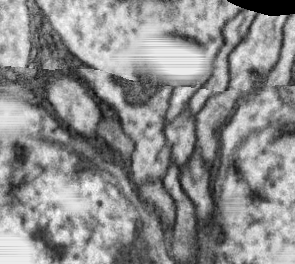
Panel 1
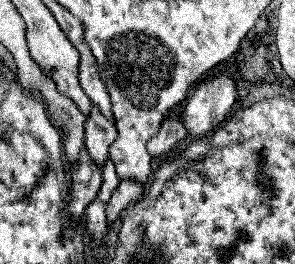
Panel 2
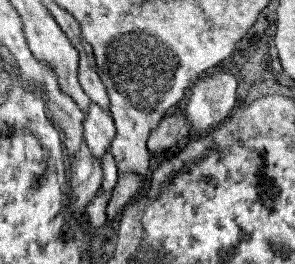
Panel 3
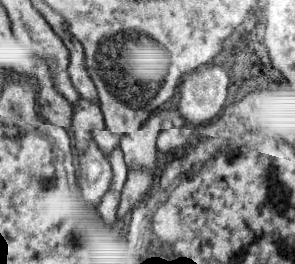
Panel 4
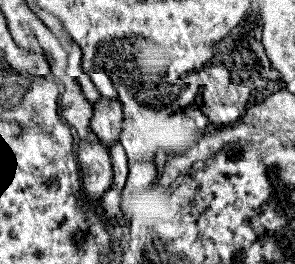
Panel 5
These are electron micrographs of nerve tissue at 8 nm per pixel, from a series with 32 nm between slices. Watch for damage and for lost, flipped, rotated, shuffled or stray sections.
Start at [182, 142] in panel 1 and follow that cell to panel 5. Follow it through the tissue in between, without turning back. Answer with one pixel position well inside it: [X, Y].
[107, 124]

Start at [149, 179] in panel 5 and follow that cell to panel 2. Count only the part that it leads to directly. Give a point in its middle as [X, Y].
[129, 192]

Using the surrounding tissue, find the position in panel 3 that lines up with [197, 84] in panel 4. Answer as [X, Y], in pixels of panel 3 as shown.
[207, 86]

